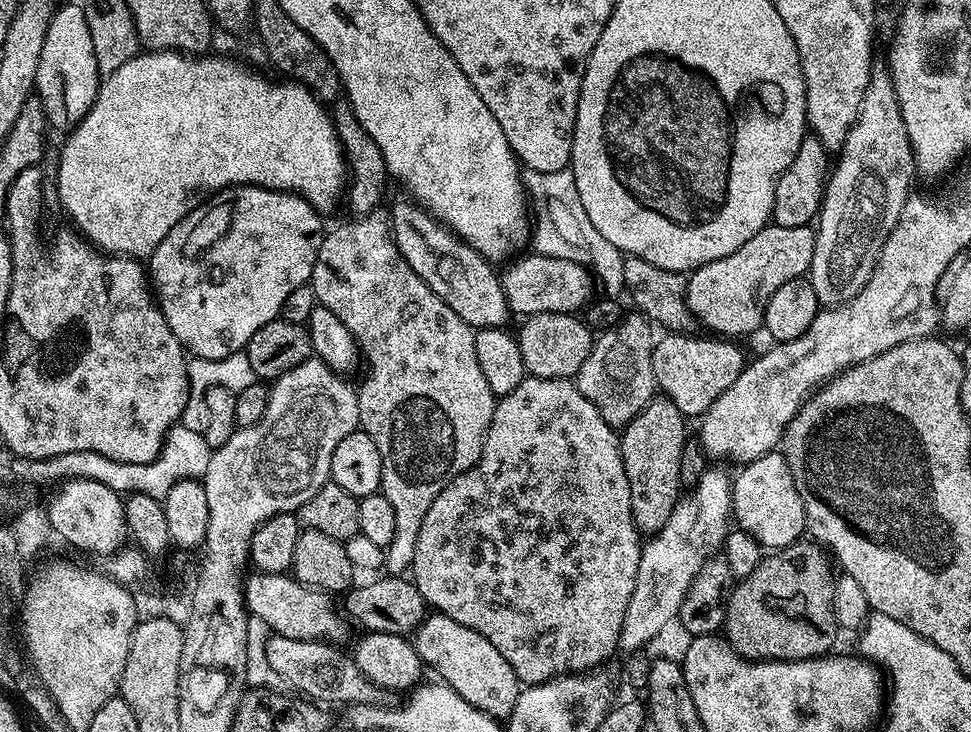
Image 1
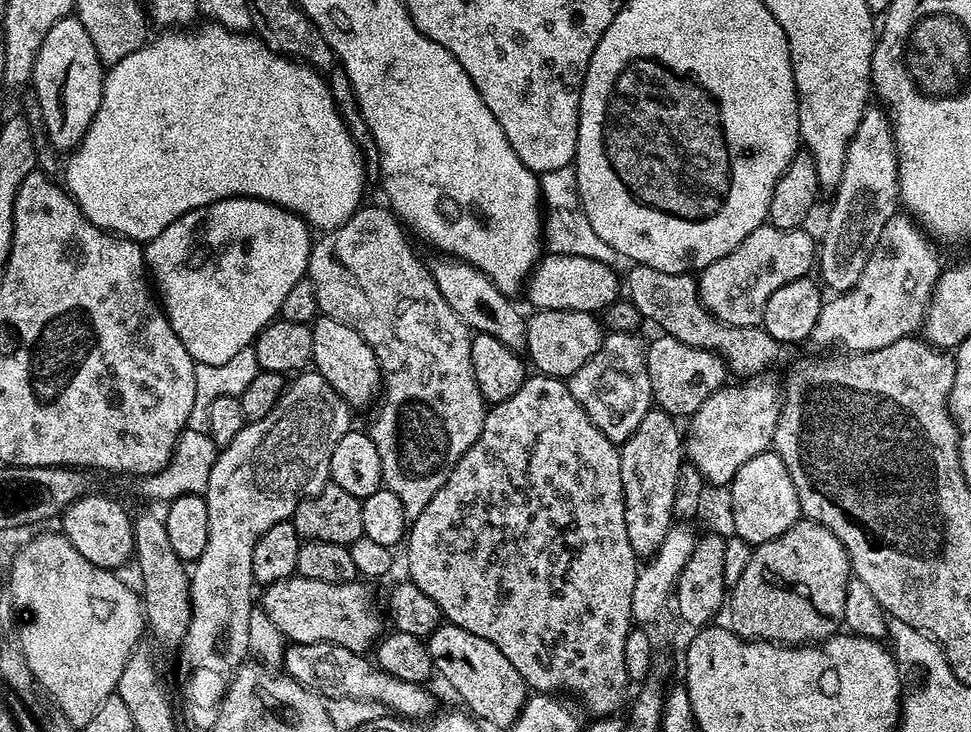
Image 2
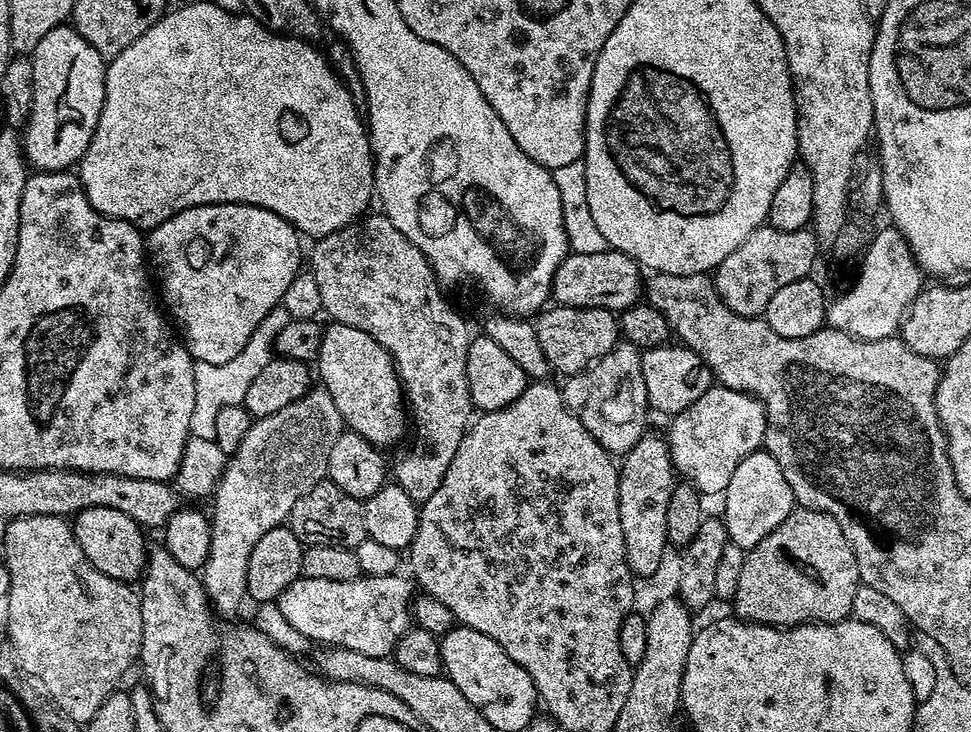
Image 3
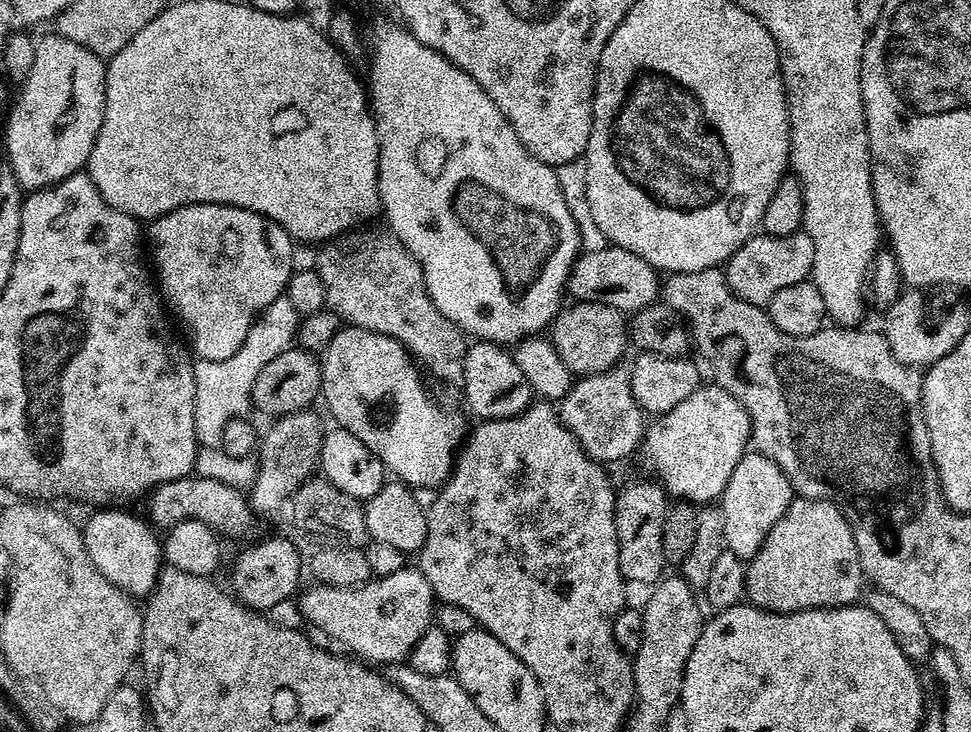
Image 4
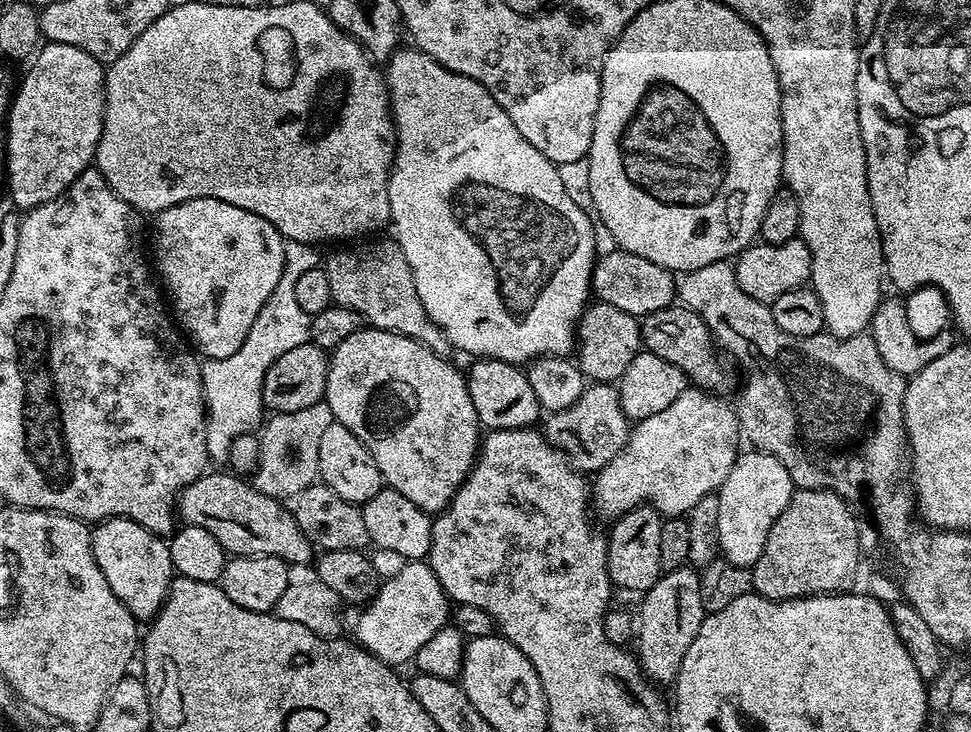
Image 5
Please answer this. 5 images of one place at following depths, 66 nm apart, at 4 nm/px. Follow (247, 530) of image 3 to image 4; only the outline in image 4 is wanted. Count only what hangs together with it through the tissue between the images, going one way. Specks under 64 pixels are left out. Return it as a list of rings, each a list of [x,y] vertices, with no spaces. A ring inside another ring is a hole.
[[[305,410],[303,412],[291,412],[289,416],[279,417],[276,424],[268,433],[263,433],[258,444],[258,457],[260,456],[260,473],[256,476],[256,481],[252,484],[250,491],[250,503],[257,513],[276,512],[280,507],[287,505],[292,496],[298,490],[298,486],[303,484],[317,471],[320,462],[320,451],[324,442],[326,426],[320,421],[320,416],[316,410]]]

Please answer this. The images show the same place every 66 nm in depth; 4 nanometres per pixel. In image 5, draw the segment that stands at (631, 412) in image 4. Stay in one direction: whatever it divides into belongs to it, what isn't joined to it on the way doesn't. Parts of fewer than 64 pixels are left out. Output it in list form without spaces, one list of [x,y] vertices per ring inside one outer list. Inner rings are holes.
[[[589,383],[574,406],[553,412],[547,419],[548,425],[542,428],[544,436],[581,474],[601,472],[628,441],[630,421],[620,405],[620,393],[612,384]]]

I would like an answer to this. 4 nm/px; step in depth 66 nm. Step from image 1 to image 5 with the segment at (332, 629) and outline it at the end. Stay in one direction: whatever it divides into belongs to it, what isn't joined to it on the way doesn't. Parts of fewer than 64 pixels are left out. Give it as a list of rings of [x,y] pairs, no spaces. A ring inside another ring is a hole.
[[[413,560],[402,566],[397,576],[383,581],[379,591],[359,612],[355,643],[361,644],[384,664],[401,666],[416,657],[422,645],[449,623],[450,601],[431,566],[424,560]]]

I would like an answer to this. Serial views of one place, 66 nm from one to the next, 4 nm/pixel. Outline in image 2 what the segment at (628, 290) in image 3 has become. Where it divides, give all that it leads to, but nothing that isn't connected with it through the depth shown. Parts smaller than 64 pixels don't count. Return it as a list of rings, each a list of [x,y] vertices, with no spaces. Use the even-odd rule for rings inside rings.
[[[548,254],[532,269],[526,281],[526,293],[533,309],[582,310],[593,314],[603,313],[622,292],[622,280],[616,277],[615,267],[594,258]]]

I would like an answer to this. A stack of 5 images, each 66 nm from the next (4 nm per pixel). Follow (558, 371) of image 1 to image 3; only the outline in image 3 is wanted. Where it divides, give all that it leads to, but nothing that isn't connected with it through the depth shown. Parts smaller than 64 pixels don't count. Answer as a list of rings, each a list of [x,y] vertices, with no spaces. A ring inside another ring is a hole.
[[[548,306],[535,317],[534,323],[549,369],[557,368],[564,378],[585,372],[589,364],[610,354],[622,340],[617,313],[605,308]]]

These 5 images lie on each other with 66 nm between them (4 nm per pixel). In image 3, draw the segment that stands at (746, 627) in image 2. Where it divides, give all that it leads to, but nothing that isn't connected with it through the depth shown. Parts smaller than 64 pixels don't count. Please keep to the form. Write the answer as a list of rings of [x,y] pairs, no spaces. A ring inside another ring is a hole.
[[[796,506],[782,526],[770,530],[770,534],[766,534],[758,546],[747,549],[734,599],[735,615],[749,624],[768,624],[772,628],[837,624],[852,616],[855,592],[860,586],[858,562],[846,534],[842,534],[842,526],[838,526],[830,514]]]

